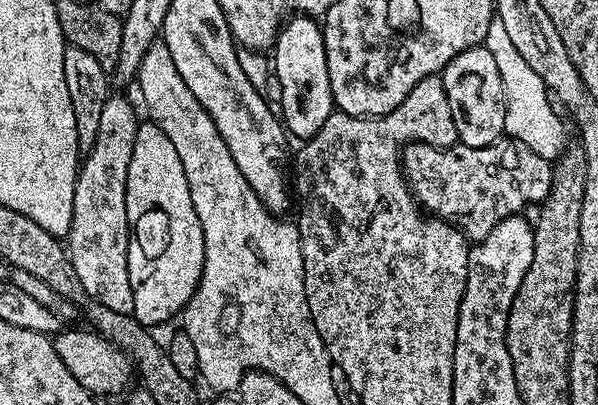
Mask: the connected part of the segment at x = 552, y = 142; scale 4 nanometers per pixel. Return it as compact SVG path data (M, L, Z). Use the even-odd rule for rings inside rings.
M493 21L487 26L485 46L489 49L489 53L493 53L493 61L497 61L497 73L501 73L505 101L503 135L523 142L533 153L539 154L542 158L550 161L558 160L558 155L567 147L567 131L563 128L564 116L557 110L541 77L537 77L537 73L529 69L529 61L525 61L525 57L517 53L517 45L509 41L505 25L501 25L498 21Z

